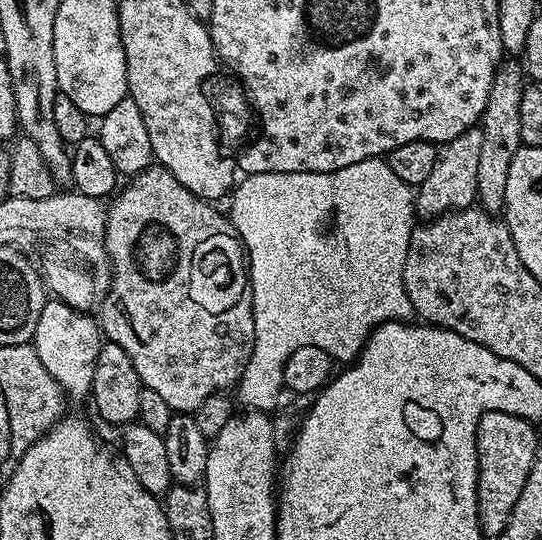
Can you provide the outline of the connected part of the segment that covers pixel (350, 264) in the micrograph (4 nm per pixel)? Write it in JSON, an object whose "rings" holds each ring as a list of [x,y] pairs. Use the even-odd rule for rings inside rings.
{"rings":[[[385,158],[356,161],[356,165],[332,173],[297,171],[248,175],[233,188],[229,203],[228,218],[238,231],[248,260],[254,314],[254,352],[248,357],[248,365],[236,388],[237,402],[243,408],[274,413],[284,396],[284,365],[300,343],[300,337],[286,335],[286,309],[294,309],[296,303],[360,303],[360,313],[358,305],[354,309],[356,323],[368,323],[372,319],[401,323],[415,318],[402,278],[410,235],[416,226],[416,195],[392,173]]]}

